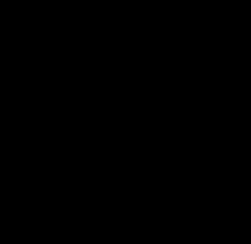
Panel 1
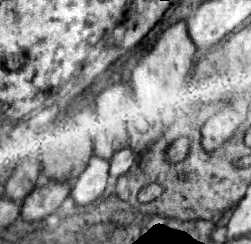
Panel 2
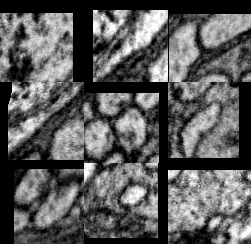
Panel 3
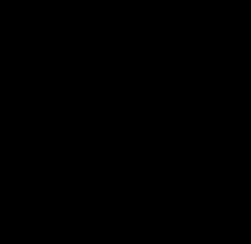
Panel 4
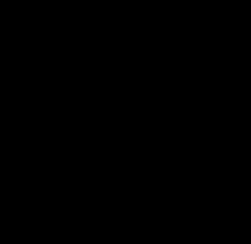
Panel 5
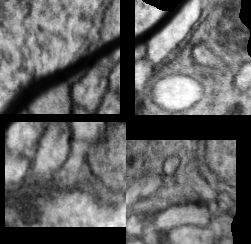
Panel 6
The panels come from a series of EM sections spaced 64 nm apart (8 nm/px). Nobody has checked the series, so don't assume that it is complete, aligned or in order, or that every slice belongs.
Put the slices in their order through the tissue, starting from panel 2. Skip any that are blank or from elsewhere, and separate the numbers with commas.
2, 3, 6

